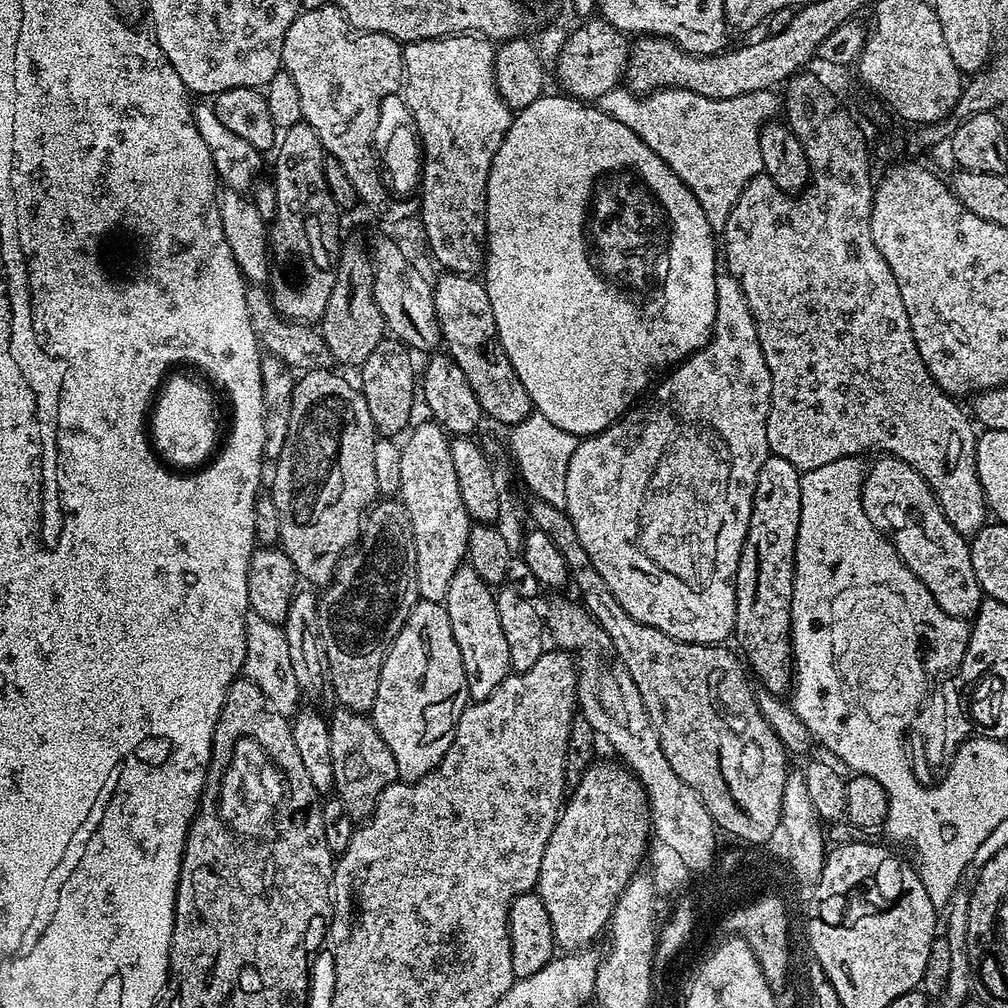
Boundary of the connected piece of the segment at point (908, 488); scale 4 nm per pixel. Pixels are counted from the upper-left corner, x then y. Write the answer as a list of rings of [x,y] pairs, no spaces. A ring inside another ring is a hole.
[[[896,454],[877,456],[880,457],[873,464],[867,465],[864,490],[860,493],[866,518],[870,518],[872,524],[887,533],[902,562],[906,562],[906,566],[920,579],[922,586],[926,586],[926,590],[934,594],[934,602],[938,602],[938,606],[942,606],[946,614],[954,614],[954,618],[971,621],[980,608],[980,601],[985,599],[985,594],[974,574],[969,541],[961,532],[954,530],[954,526],[950,526],[946,514],[940,509],[940,503],[932,493],[932,487],[922,478],[917,468],[913,468],[907,460]]]

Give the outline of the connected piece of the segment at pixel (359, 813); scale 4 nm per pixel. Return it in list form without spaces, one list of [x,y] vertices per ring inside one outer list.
[[[337,707],[336,713],[328,720],[330,734],[330,754],[334,758],[335,799],[346,806],[346,814],[357,822],[363,822],[371,816],[382,790],[386,786],[397,783],[398,766],[394,766],[394,754],[390,754],[390,746],[382,742],[382,734],[374,726],[374,722],[363,712],[355,712],[349,708]]]

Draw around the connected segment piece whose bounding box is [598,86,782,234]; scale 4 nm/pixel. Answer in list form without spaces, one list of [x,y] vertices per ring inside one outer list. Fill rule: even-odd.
[[[617,86],[602,94],[598,106],[607,116],[622,122],[622,126],[630,126],[682,182],[698,198],[698,206],[710,222],[713,232],[723,233],[726,226],[726,218],[738,202],[738,194],[762,172],[762,150],[760,149],[760,129],[773,119],[775,112],[782,108],[782,100],[775,91],[753,92],[738,98],[706,98],[697,92],[691,92],[685,88],[659,88],[657,92],[637,94],[628,91],[627,87]]]

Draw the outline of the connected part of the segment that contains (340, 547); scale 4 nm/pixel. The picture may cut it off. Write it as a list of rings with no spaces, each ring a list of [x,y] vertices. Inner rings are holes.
[[[319,368],[313,372],[305,372],[297,379],[294,386],[294,406],[290,410],[290,434],[286,434],[286,446],[282,446],[282,454],[279,460],[275,461],[274,468],[276,473],[272,476],[272,489],[270,495],[277,510],[277,516],[280,519],[280,538],[279,547],[283,548],[284,553],[290,558],[290,562],[294,562],[297,577],[304,576],[309,585],[319,586],[327,585],[332,575],[336,573],[336,565],[340,559],[344,557],[344,553],[352,547],[360,538],[360,525],[364,522],[364,514],[372,507],[377,499],[376,483],[374,482],[374,446],[378,439],[378,433],[374,422],[370,418],[370,406],[366,406],[366,398],[363,392],[355,383],[352,384],[348,380],[343,380],[336,373],[336,370]]]

